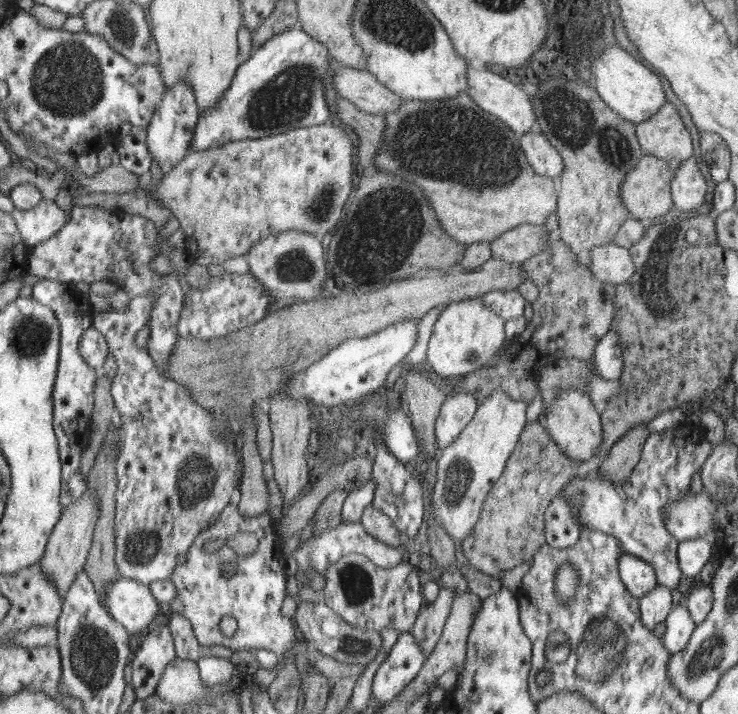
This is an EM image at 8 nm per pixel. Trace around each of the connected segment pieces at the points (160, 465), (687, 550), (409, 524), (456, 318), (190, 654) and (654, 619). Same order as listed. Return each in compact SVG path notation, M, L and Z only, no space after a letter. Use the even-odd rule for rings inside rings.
M147 292L132 298L126 312L99 312L93 322L94 328L106 337L118 366L116 377L111 383L111 397L116 417L121 421L121 428L124 428L124 447L115 461L117 489L113 531L115 546L118 548L115 563L124 576L148 586L155 581L171 580L178 567L176 556L188 552L197 535L206 527L209 528L209 524L221 515L234 497L238 499L244 472L240 445L229 438L221 422L217 422L216 431L210 433L211 420L221 412L196 404L188 393L188 387L160 376L148 349L140 349L134 344L134 336L147 324L154 303L155 294Z
M710 538L682 540L677 546L681 573L684 576L694 576L694 574L700 573L704 565L710 560L712 545Z
M378 434L374 438L374 446L376 458L373 460L372 479L377 482L377 489L374 493L372 506L381 509L386 513L386 516L391 518L393 524L396 524L396 527L400 529L402 538L407 541L413 540L425 522L422 485L406 470L405 463L388 450L383 438Z
M480 298L448 304L433 325L427 359L440 377L468 375L483 368L504 342L504 320Z
M169 612L167 626L174 637L174 649L176 657L180 660L188 660L190 663L197 662L200 658L217 657L234 659L235 653L224 646L202 646L196 639L192 624L177 613Z
M658 585L652 592L648 592L646 597L641 599L640 625L645 629L654 630L658 624L662 624L672 610L672 596L670 590Z

